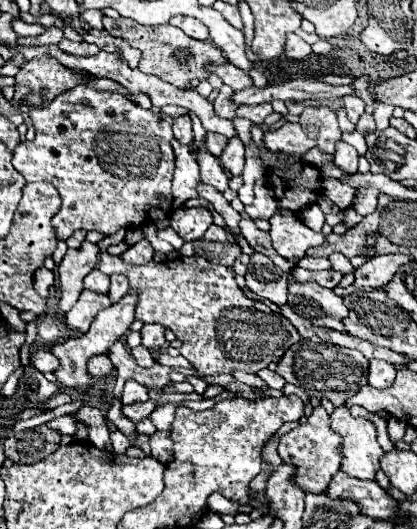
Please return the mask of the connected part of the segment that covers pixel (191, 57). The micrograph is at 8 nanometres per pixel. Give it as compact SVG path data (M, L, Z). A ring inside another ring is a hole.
M104 16L104 28L112 34L118 36L122 40L126 40L130 46L138 48L142 52L142 64L138 64L138 70L144 74L154 74L158 78L162 78L164 82L174 84L176 88L188 88L190 82L196 80L208 80L208 76L212 74L210 70L206 70L208 64L224 64L226 56L220 48L216 48L210 42L200 42L194 40L190 36L186 36L180 28L170 26L170 24L162 24L158 28L154 26L142 26L134 20L126 20L126 18L108 18Z

